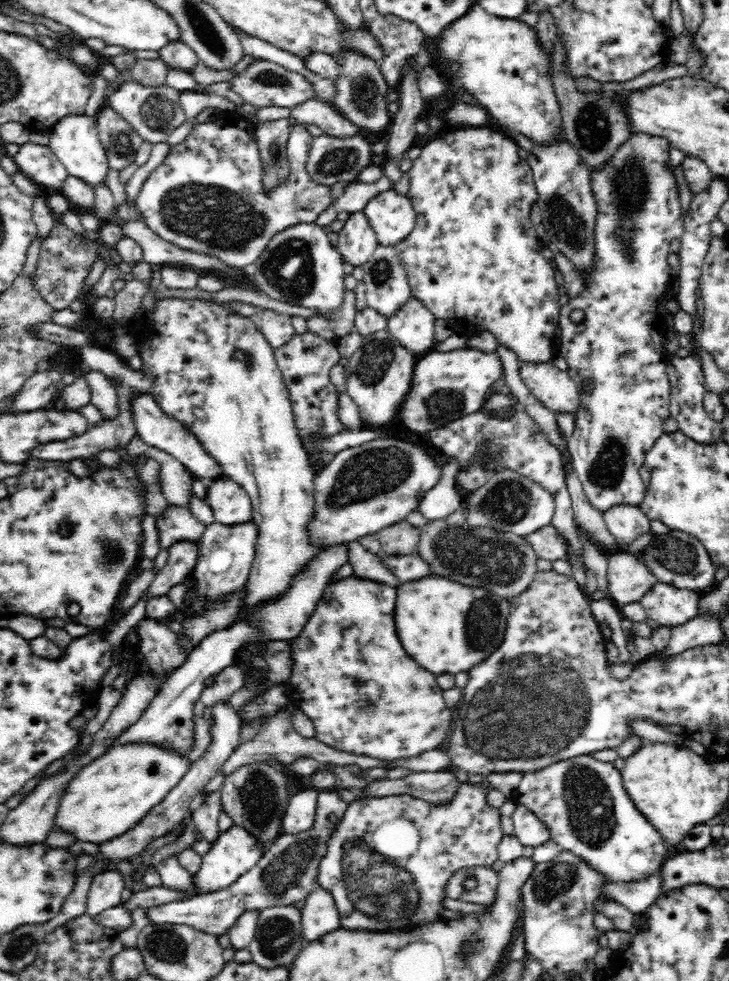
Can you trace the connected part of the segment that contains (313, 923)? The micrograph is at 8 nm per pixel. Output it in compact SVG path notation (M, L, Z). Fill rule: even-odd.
M317 885L301 909L301 931L306 941L316 941L340 928L341 916L332 893Z

